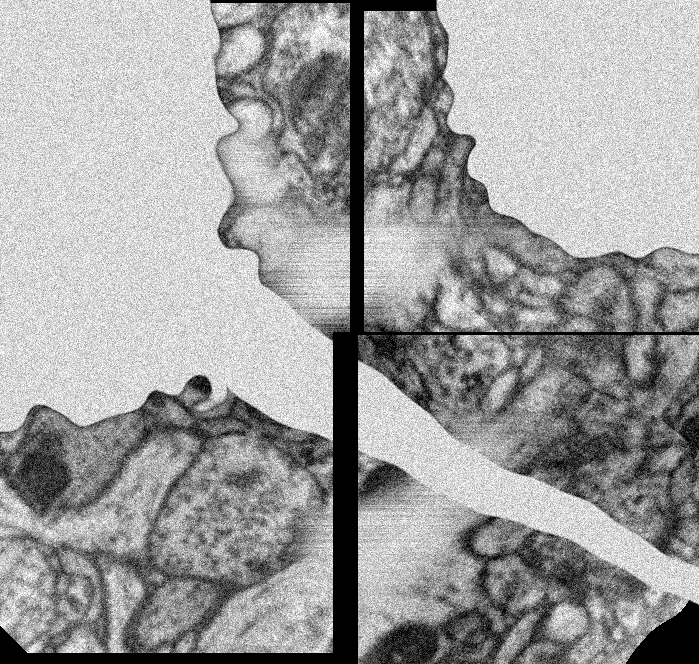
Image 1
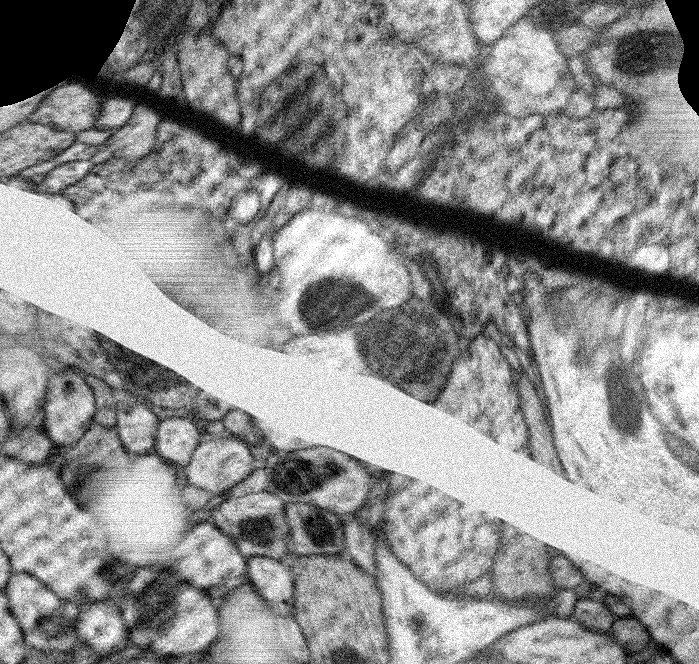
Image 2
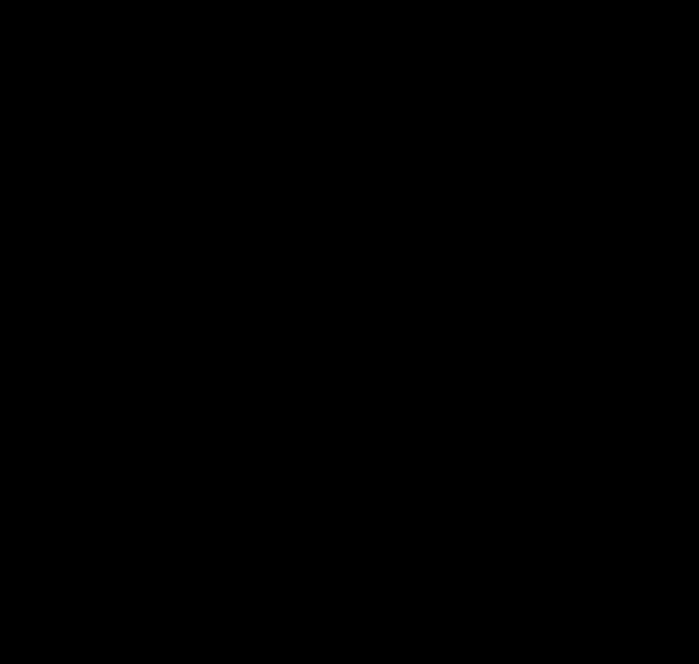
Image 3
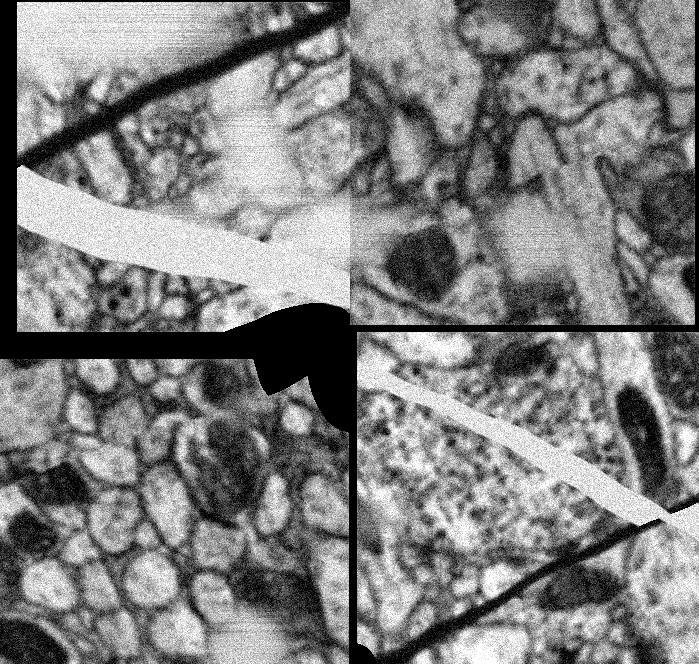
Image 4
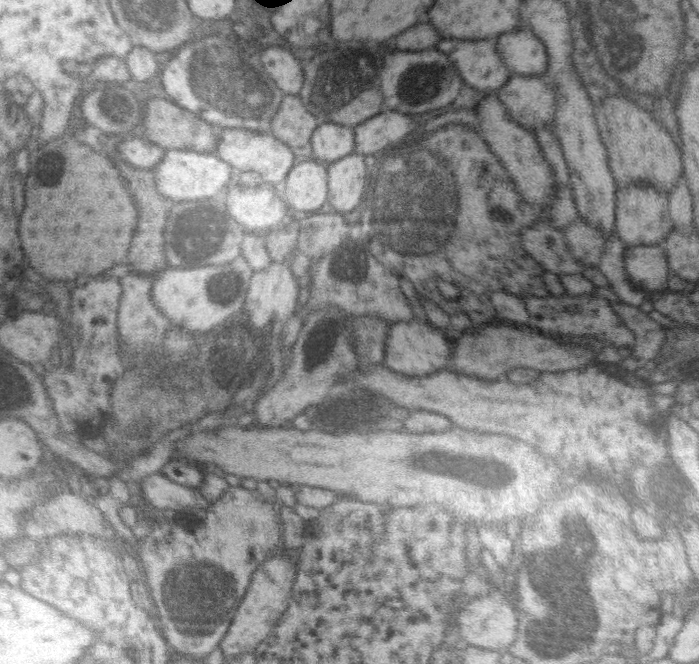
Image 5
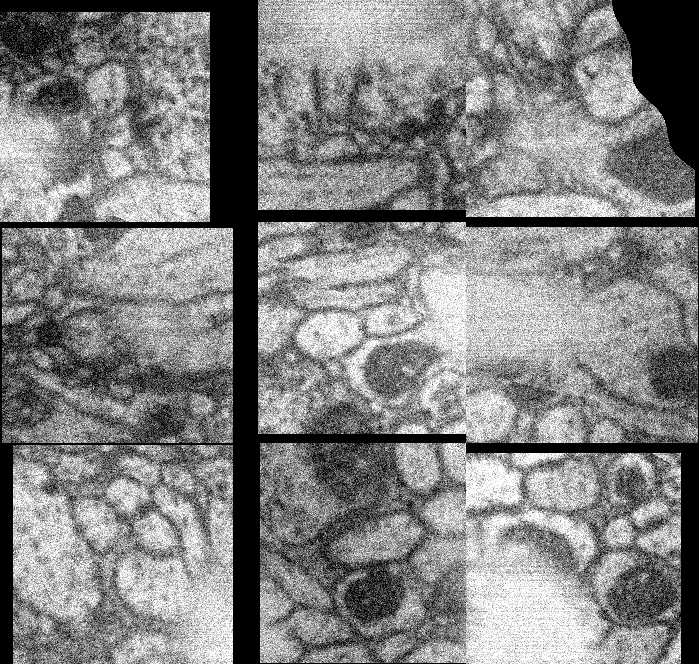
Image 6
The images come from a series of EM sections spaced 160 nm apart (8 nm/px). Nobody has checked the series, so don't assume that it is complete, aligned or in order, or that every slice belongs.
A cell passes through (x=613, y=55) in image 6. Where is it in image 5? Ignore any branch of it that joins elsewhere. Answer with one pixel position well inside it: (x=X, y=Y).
(x=11, y=450)

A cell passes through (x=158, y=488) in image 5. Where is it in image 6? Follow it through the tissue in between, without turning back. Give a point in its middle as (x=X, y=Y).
(x=472, y=96)

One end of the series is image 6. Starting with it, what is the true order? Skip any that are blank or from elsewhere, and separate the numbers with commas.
6, 5, 4, 2, 1

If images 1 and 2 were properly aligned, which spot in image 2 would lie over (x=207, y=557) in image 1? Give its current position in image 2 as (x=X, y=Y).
(x=488, y=543)

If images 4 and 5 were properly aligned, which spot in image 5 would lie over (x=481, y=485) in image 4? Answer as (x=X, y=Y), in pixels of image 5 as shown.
(x=384, y=602)

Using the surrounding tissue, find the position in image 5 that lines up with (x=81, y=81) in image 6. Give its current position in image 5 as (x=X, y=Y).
(x=505, y=647)

